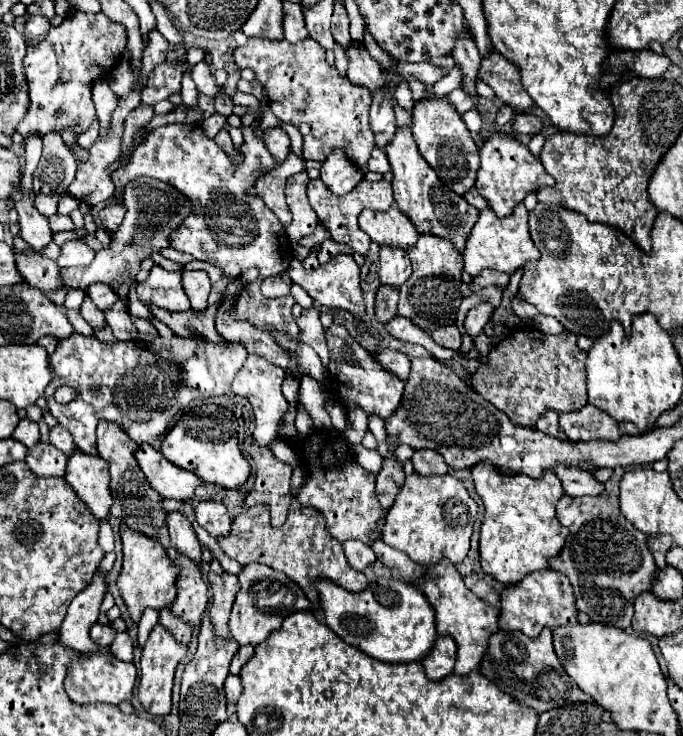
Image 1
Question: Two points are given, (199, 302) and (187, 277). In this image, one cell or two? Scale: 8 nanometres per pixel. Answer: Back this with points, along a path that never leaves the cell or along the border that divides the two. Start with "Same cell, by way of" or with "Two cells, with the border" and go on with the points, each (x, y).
Same cell, by way of (192, 290)

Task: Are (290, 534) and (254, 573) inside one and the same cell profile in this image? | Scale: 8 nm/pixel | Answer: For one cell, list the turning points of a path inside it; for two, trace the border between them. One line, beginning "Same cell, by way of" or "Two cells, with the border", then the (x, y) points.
Two cells, with the border (243, 567), (248, 564), (260, 563), (274, 570), (282, 571), (290, 580), (293, 580), (300, 586), (306, 598)

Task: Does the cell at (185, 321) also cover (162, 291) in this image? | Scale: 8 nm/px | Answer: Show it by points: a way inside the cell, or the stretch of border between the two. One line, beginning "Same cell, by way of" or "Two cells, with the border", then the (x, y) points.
Two cells, with the border (148, 306), (152, 305), (156, 308), (163, 308), (164, 310), (168, 310), (168, 312), (171, 313), (180, 313), (185, 312), (186, 310), (191, 310)

